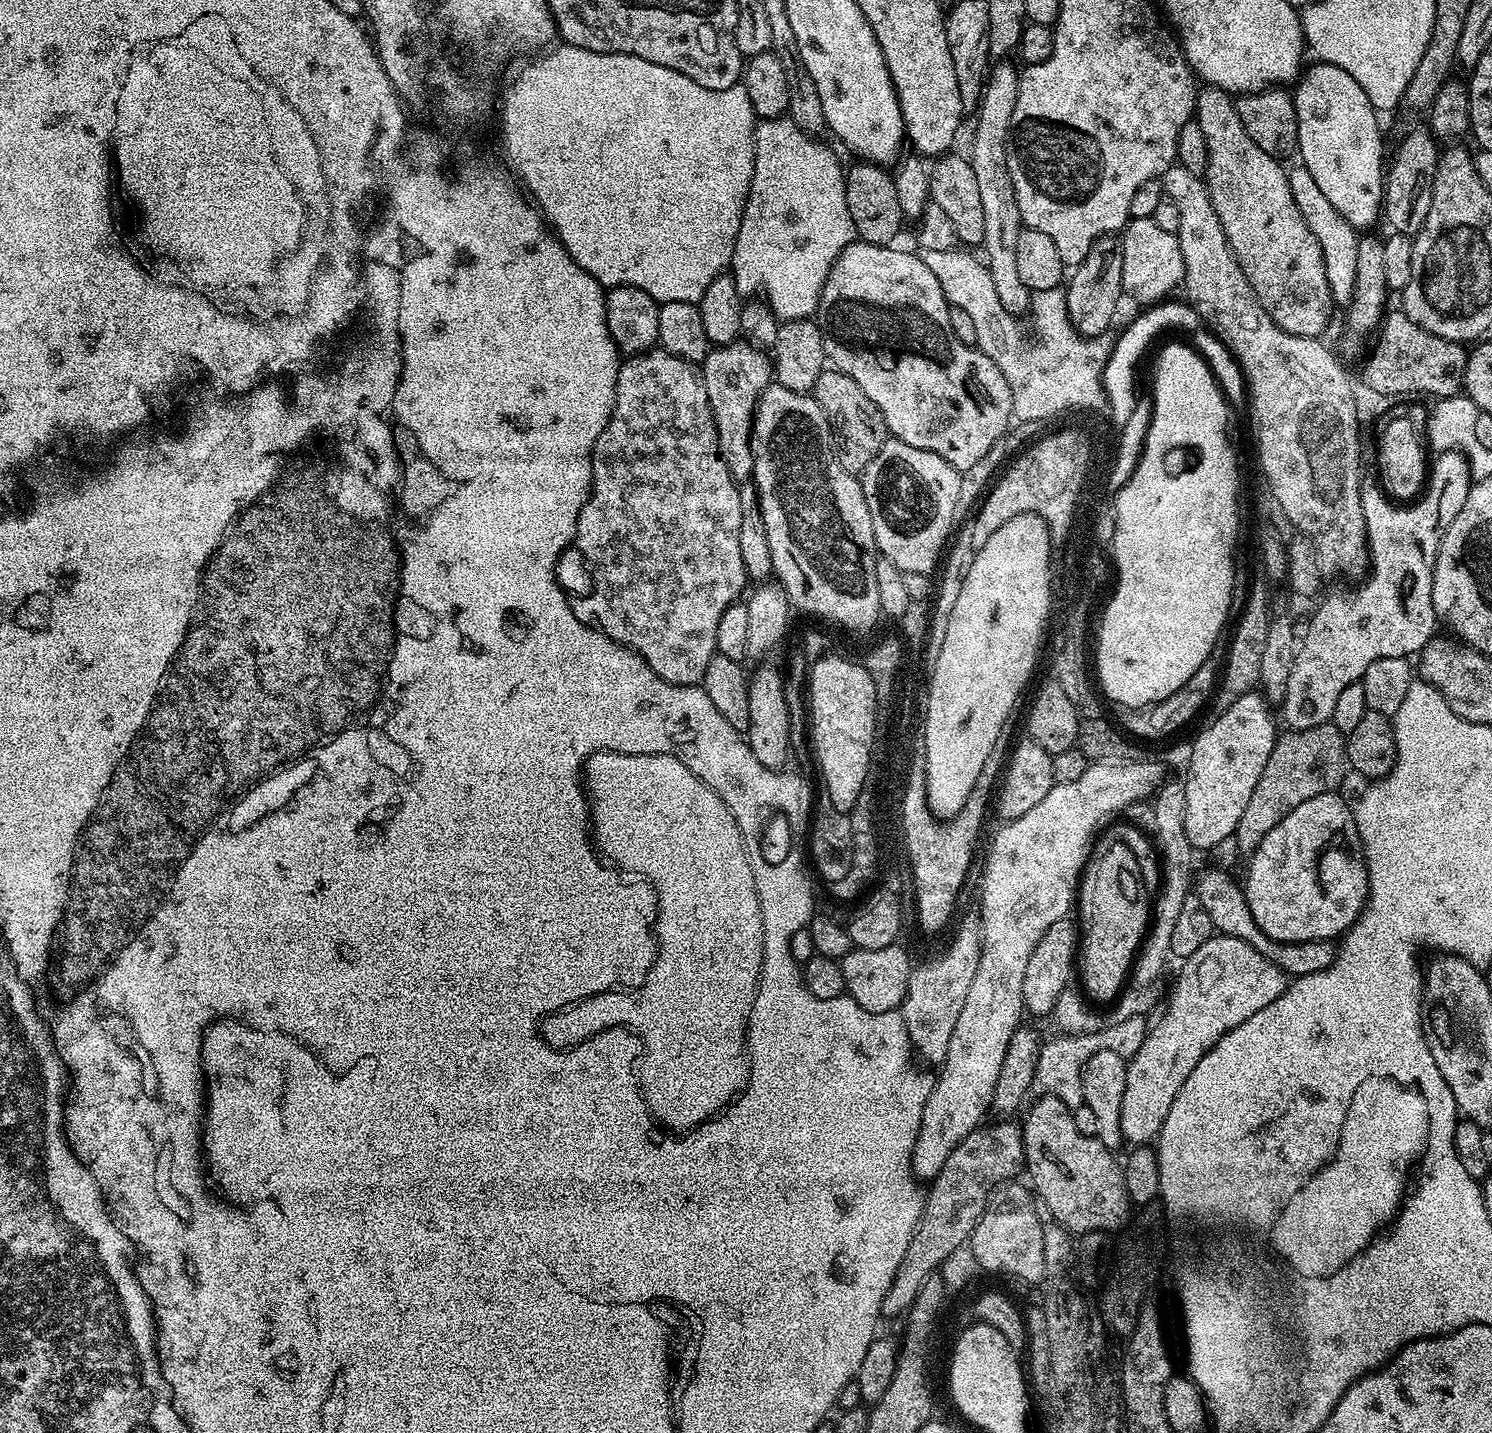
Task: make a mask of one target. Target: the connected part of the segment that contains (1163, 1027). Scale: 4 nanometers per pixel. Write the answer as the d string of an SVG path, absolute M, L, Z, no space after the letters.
M1212 935L1209 940L1202 942L1202 946L1198 946L1198 950L1194 950L1194 954L1183 957L1181 964L1184 965L1172 984L1172 993L1168 996L1168 1005L1160 1021L1149 1027L1142 1046L1127 1061L1126 1090L1122 1094L1120 1117L1122 1134L1132 1146L1148 1146L1155 1141L1162 1130L1162 1122L1166 1122L1166 1114L1170 1114L1174 1098L1199 1060L1219 1042L1225 1032L1253 1017L1264 1006L1270 1006L1270 1002L1277 1000L1290 983L1286 973L1277 964L1270 962L1270 958L1258 954L1254 946L1233 936Z

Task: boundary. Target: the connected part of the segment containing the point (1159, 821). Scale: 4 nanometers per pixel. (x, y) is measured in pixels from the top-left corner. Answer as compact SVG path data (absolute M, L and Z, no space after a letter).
M1165 779L1156 789L1151 804L1153 828L1151 831L1154 833L1154 843L1162 865L1162 883L1155 893L1154 903L1150 908L1150 927L1140 944L1140 951L1136 953L1130 973L1131 979L1140 986L1155 985L1157 983L1155 980L1163 974L1164 967L1172 956L1170 938L1178 913L1182 910L1182 902L1186 902L1186 898L1194 888L1194 871L1192 872L1194 849L1190 838L1186 838L1186 794L1183 783L1179 779Z

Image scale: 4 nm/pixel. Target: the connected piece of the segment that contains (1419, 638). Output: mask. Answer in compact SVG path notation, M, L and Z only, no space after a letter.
M1460 451L1441 452L1435 457L1434 463L1430 468L1430 479L1427 481L1426 491L1419 499L1409 503L1407 506L1397 506L1393 503L1393 501L1381 491L1375 479L1361 479L1360 497L1362 498L1362 514L1366 518L1366 530L1368 531L1370 571L1363 577L1362 583L1364 583L1364 585L1362 585L1357 592L1348 592L1345 596L1340 592L1330 593L1329 596L1317 606L1316 613L1308 620L1308 629L1306 629L1305 632L1303 629L1302 635L1299 637L1294 666L1290 666L1290 682L1286 682L1286 694L1282 701L1284 720L1288 723L1287 727L1291 729L1291 731L1310 730L1314 726L1322 726L1323 724L1329 723L1334 714L1334 705L1338 703L1338 694L1342 694L1342 690L1346 690L1346 686L1363 681L1364 675L1366 674L1366 666L1370 666L1370 662L1378 662L1378 658L1398 658L1399 656L1405 658L1415 657L1427 646L1429 640L1437 635L1438 617L1434 610L1434 602L1432 601L1432 575L1434 574L1434 566L1436 565L1436 555L1440 549L1442 538L1450 526L1450 522L1454 522L1455 516L1458 515L1458 510L1462 510L1462 502L1466 502L1466 494L1470 494L1473 483L1474 477L1468 465L1467 458Z

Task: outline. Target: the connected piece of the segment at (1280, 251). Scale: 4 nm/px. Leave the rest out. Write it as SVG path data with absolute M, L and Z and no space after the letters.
M1211 86L1201 87L1196 94L1194 123L1202 130L1202 138L1206 138L1208 168L1202 179L1208 186L1210 202L1214 202L1214 214L1218 214L1218 222L1222 222L1222 230L1234 258L1238 266L1242 266L1242 274L1246 274L1246 282L1250 282L1258 302L1262 302L1276 327L1295 336L1323 337L1334 301L1326 282L1322 246L1318 246L1318 238L1310 234L1310 226L1306 226L1294 202L1294 194L1290 194L1288 172L1280 165L1283 163L1277 157L1266 154L1266 150L1262 150L1262 146L1255 144L1254 138L1246 134L1246 126L1242 126L1242 118L1238 118L1233 93Z

